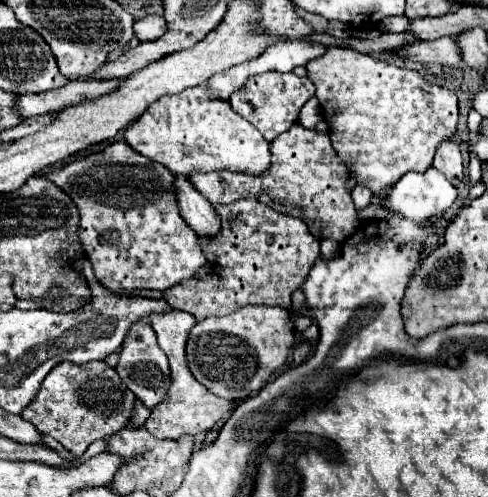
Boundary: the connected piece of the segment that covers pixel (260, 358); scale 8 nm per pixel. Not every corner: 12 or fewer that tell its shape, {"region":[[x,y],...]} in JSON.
{"region":[[248,304],[188,336],[194,378],[224,400],[286,364],[294,320]]}

